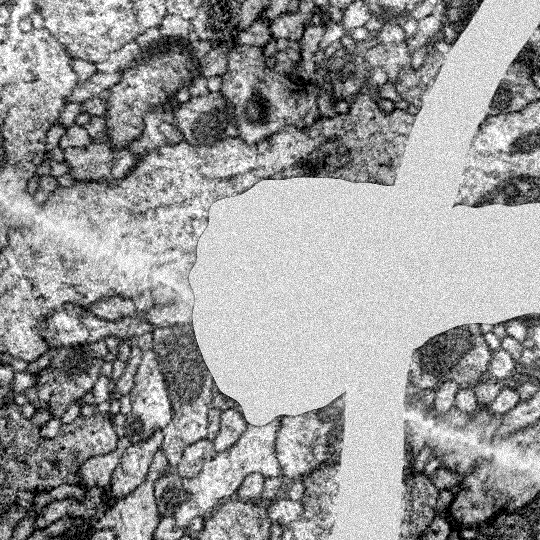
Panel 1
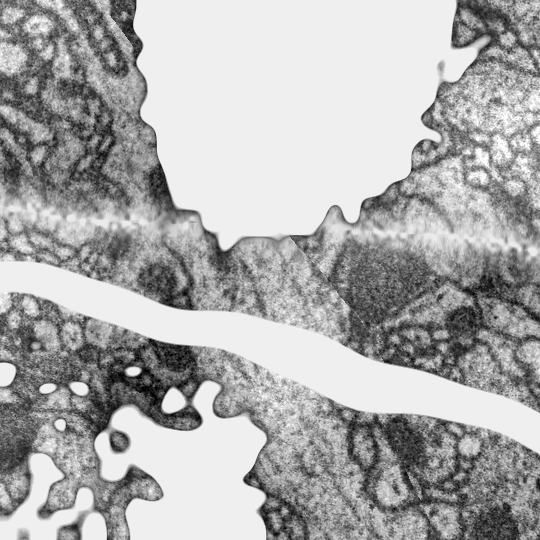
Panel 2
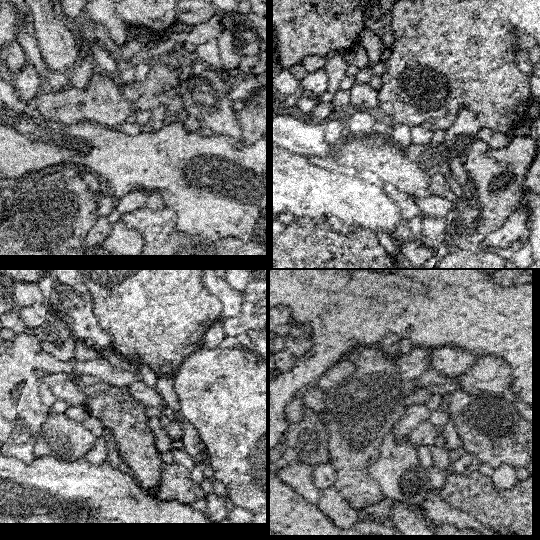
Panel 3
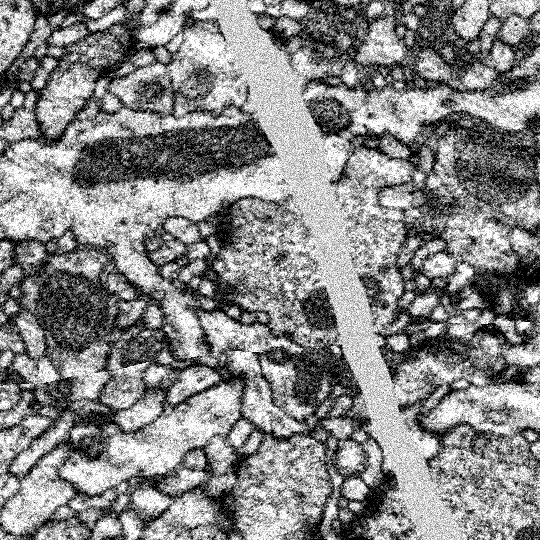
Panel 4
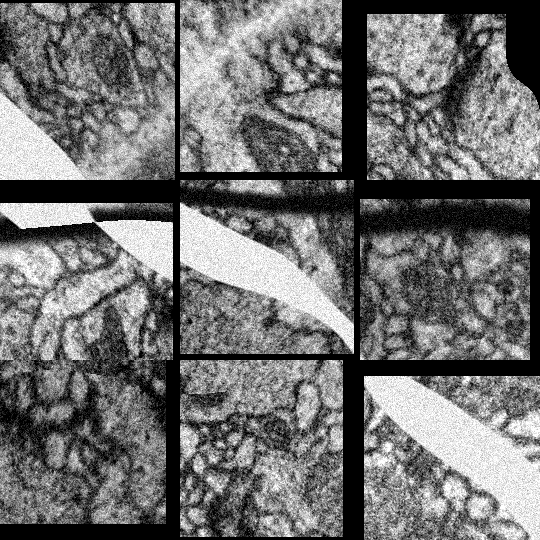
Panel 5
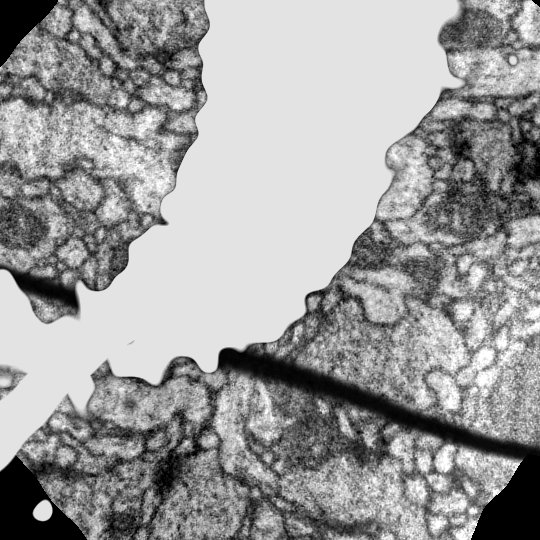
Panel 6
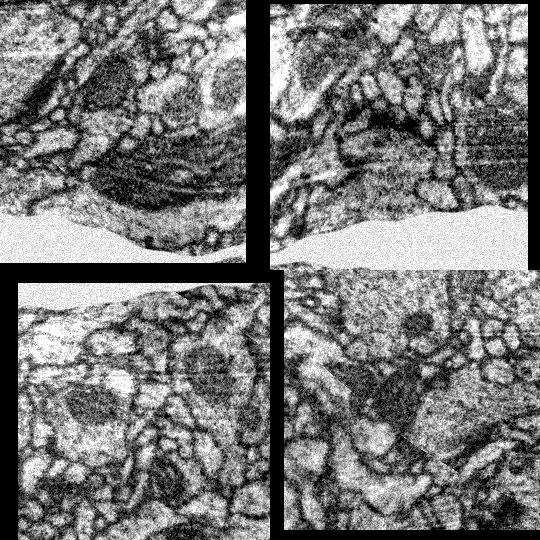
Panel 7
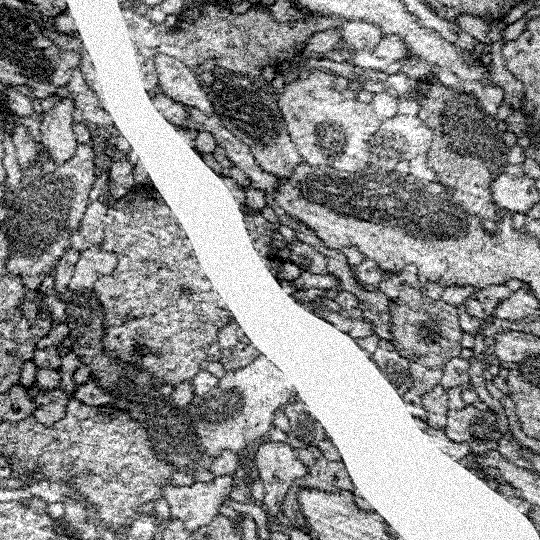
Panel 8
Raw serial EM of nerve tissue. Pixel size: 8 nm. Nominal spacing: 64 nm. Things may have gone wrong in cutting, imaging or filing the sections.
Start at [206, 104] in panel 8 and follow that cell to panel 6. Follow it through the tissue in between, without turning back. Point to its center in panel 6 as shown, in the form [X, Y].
[527, 230]

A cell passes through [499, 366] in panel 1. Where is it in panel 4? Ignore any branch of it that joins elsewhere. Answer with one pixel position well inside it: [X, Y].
[421, 308]

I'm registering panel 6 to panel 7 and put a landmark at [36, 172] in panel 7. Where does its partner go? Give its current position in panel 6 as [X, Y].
[109, 80]

